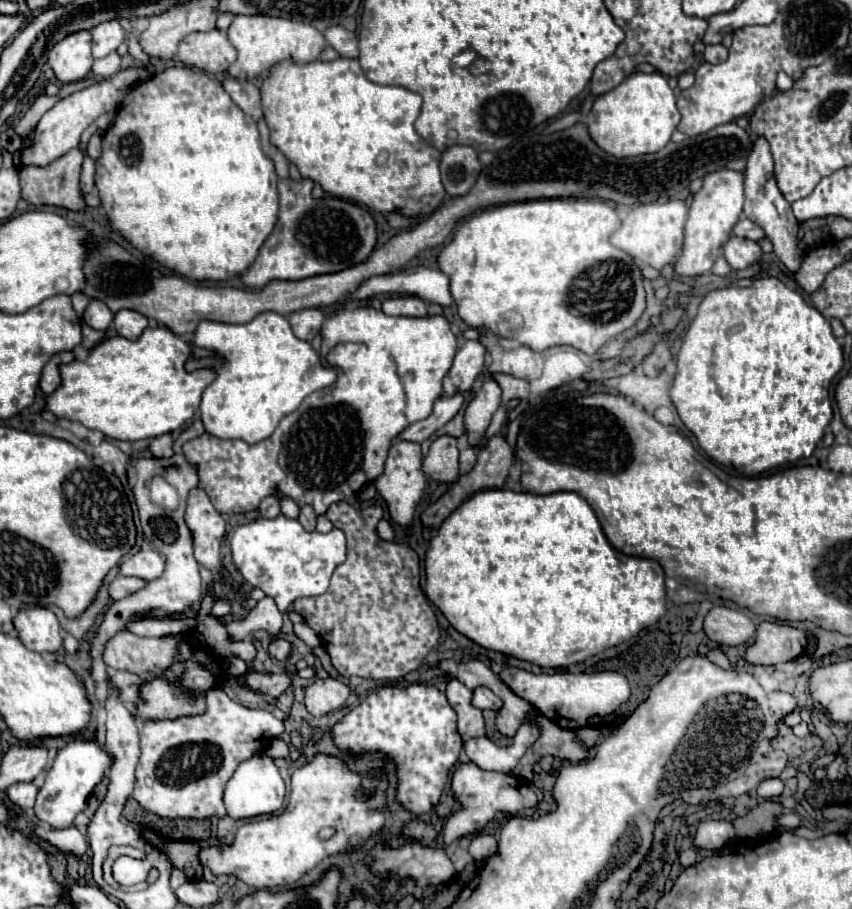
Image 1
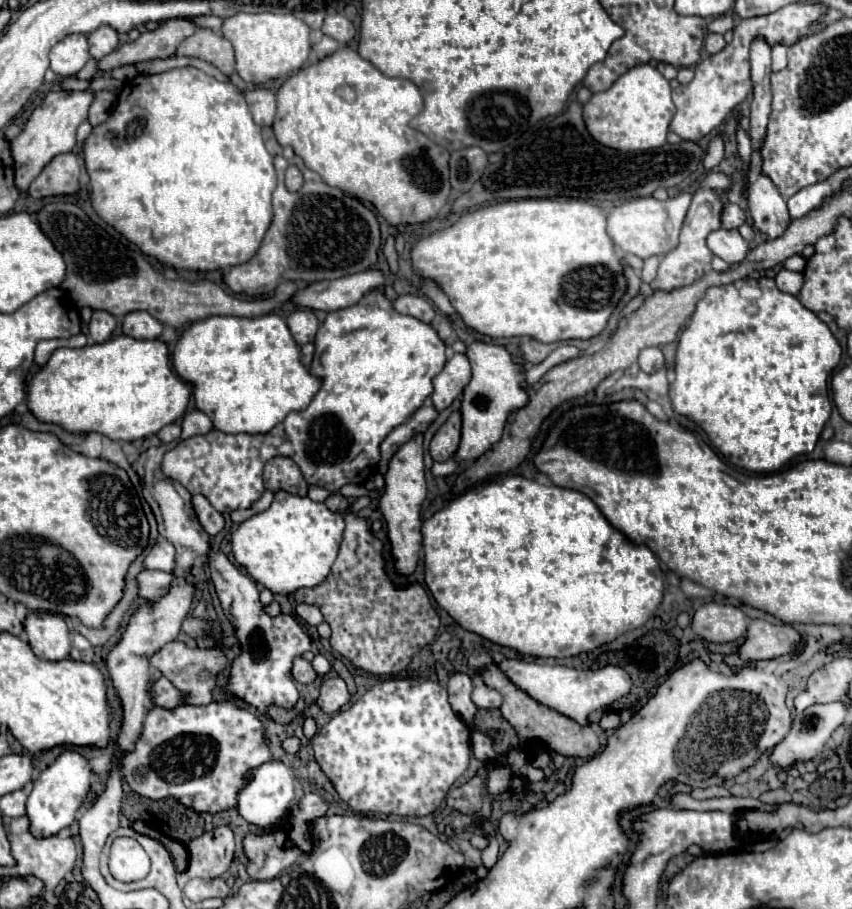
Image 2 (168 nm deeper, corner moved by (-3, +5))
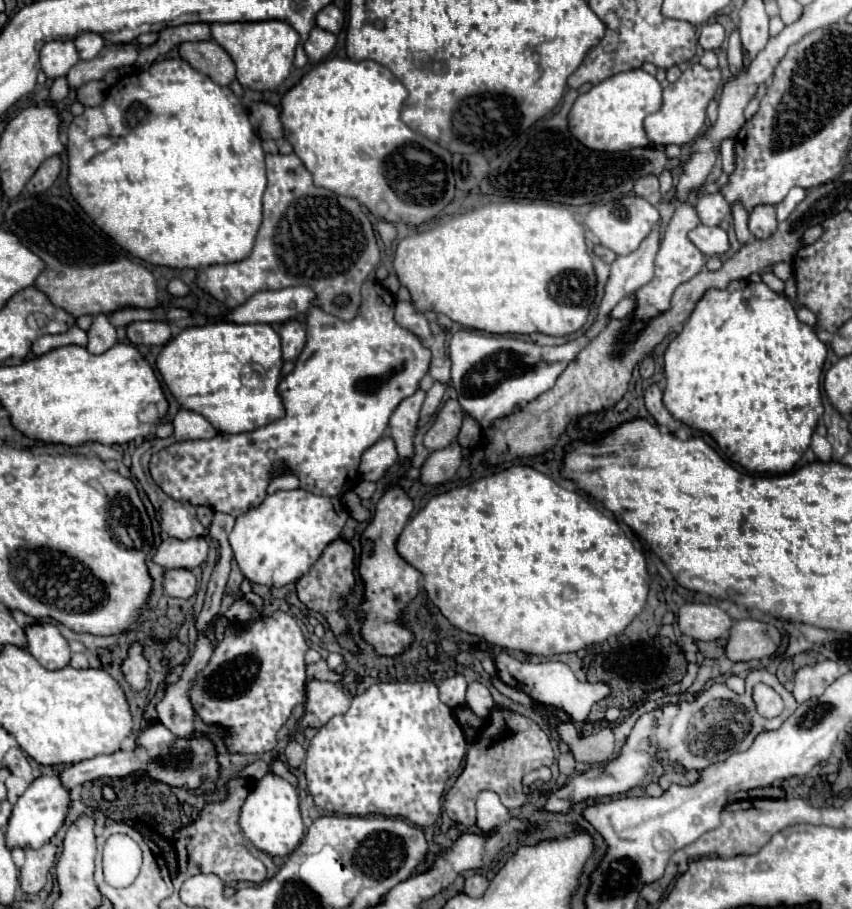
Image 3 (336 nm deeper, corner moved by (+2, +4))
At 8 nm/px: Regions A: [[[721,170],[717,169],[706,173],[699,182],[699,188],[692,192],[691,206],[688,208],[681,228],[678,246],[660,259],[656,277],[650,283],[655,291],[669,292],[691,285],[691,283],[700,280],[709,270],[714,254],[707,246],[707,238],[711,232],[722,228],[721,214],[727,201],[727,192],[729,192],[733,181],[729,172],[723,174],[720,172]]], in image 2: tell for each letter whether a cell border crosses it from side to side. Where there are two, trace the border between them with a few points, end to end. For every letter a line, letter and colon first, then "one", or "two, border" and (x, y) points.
A: one

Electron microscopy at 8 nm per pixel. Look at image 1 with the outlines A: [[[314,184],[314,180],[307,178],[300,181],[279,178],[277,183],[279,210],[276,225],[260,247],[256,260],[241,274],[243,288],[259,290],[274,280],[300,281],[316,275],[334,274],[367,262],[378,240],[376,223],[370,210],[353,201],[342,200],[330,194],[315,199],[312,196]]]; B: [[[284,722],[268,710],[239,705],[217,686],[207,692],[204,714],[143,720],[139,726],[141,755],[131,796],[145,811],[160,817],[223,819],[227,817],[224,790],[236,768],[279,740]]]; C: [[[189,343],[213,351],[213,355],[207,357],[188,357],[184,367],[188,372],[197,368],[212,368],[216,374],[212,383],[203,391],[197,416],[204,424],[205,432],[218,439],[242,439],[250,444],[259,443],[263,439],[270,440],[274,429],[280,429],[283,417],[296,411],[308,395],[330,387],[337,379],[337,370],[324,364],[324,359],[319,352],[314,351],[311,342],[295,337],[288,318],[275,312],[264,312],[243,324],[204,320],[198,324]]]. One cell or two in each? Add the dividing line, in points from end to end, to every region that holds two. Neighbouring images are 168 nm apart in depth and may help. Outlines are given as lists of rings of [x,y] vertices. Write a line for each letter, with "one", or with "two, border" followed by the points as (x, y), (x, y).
A: one
B: one
C: one

